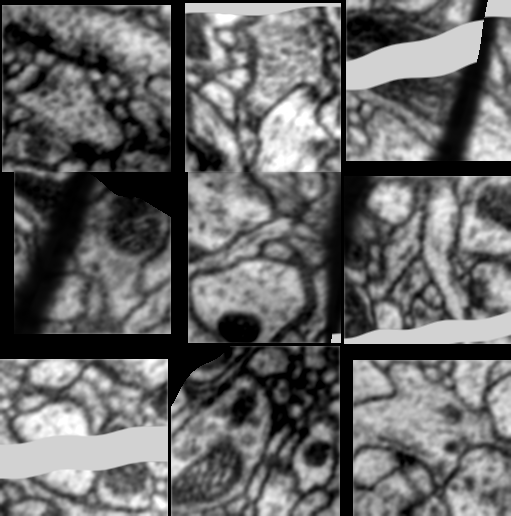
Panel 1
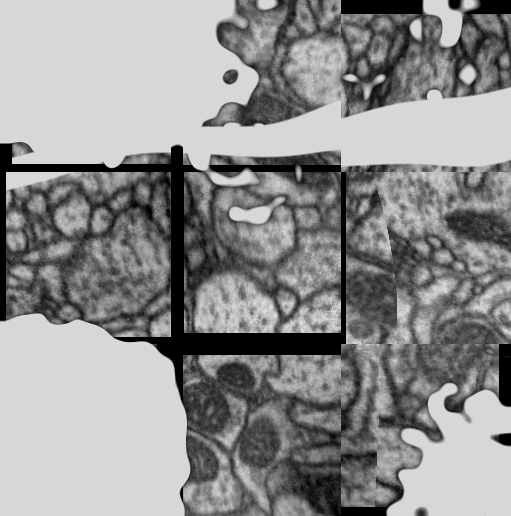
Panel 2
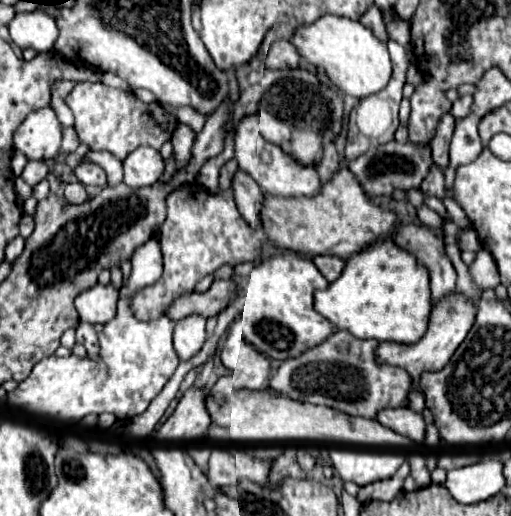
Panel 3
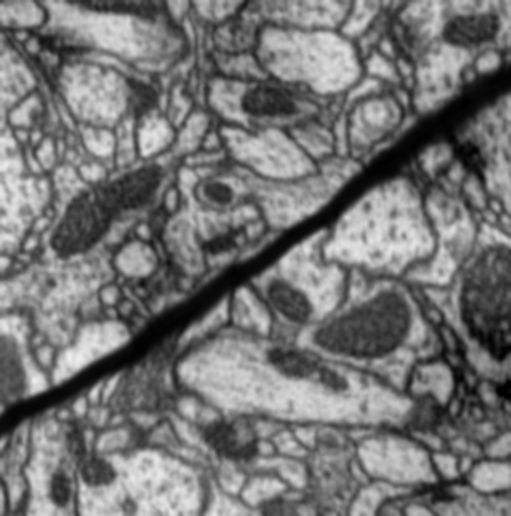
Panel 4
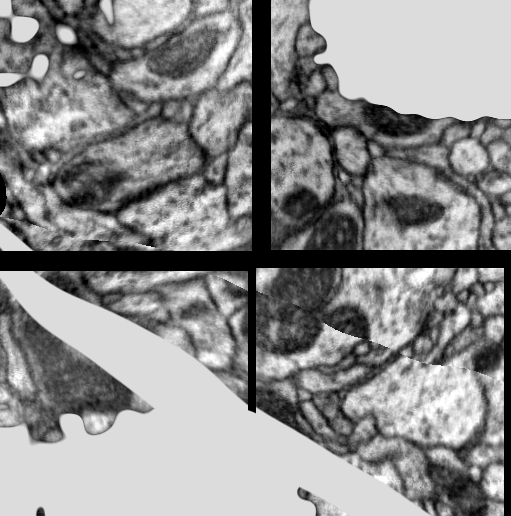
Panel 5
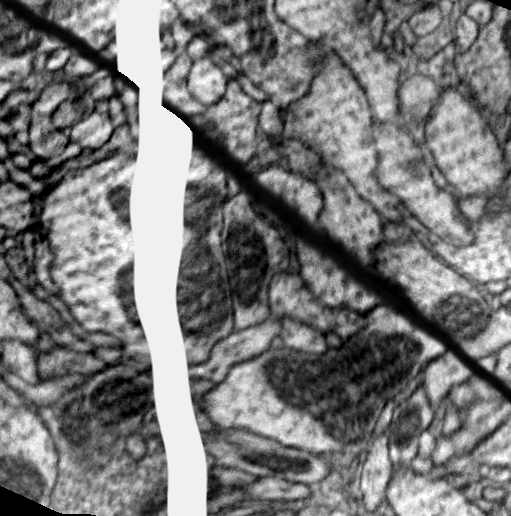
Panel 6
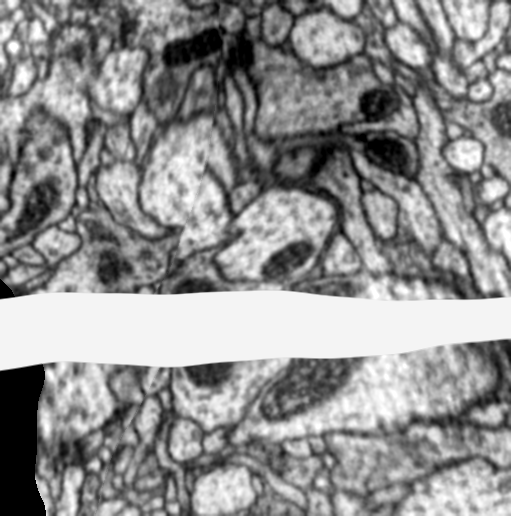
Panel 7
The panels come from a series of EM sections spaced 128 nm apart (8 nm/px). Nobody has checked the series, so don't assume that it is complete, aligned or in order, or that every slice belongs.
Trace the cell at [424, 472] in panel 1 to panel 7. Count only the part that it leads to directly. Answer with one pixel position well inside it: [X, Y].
[150, 416]

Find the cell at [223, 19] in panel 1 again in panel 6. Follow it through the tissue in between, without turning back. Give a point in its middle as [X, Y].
[93, 133]

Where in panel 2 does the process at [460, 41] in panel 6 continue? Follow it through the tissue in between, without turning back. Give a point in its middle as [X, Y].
[333, 8]

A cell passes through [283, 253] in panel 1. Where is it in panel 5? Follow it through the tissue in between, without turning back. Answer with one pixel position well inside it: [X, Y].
[214, 172]

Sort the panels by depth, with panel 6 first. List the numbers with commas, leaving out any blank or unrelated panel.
6, 5, 2, 3, 4, 7, 1

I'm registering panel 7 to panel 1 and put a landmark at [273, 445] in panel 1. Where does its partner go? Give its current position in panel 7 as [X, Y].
[79, 129]

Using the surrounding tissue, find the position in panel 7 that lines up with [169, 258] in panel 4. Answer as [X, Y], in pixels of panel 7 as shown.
[437, 160]

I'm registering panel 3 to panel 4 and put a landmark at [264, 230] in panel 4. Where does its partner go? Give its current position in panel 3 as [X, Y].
[237, 280]

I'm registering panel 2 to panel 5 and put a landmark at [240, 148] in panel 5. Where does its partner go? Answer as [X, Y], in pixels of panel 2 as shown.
[260, 284]

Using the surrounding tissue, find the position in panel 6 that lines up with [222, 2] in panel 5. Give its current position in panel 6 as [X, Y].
[388, 86]

